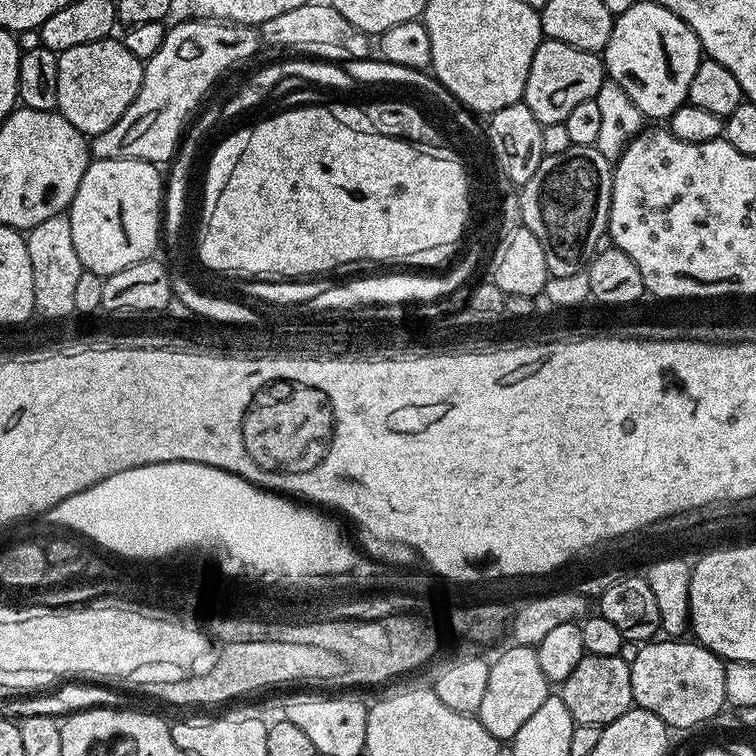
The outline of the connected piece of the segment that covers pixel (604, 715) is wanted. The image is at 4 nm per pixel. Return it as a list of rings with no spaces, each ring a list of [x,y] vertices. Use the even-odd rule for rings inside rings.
[[[584,655],[582,662],[574,666],[570,678],[559,685],[558,694],[562,702],[566,702],[566,710],[570,710],[577,724],[599,724],[601,726],[614,722],[614,718],[622,718],[628,709],[633,707],[630,686],[631,666],[623,655],[589,656]]]

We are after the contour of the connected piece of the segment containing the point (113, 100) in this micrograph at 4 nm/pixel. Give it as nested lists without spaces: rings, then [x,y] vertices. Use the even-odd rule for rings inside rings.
[[[109,38],[98,42],[86,42],[82,46],[70,46],[70,50],[59,53],[56,61],[58,62],[58,98],[56,99],[55,111],[70,122],[85,136],[91,138],[110,130],[122,114],[126,114],[126,106],[134,102],[138,90],[142,86],[144,77],[144,61],[139,60],[119,39]]]

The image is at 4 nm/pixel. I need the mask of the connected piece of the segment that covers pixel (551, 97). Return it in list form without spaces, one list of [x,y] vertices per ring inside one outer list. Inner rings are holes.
[[[544,38],[538,50],[534,50],[534,62],[530,62],[522,102],[530,106],[530,114],[534,114],[540,124],[562,124],[578,102],[594,100],[605,82],[604,61],[597,53]]]

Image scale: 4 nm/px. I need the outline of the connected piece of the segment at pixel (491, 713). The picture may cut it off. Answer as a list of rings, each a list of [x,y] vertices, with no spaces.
[[[508,646],[495,661],[491,661],[486,682],[486,695],[478,713],[480,725],[498,741],[508,742],[522,730],[534,710],[546,702],[550,694],[550,682],[538,666],[538,654],[532,646]]]

